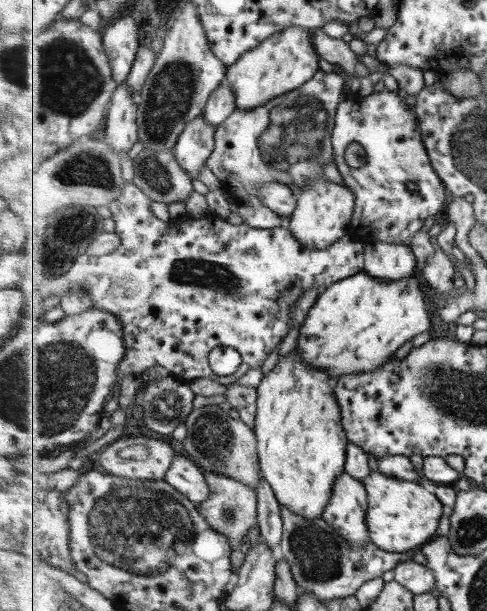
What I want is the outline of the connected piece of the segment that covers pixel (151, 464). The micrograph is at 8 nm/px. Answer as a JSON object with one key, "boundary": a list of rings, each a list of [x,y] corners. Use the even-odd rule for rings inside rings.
{"boundary":[[[130,435],[109,444],[100,453],[98,463],[106,472],[120,478],[159,481],[165,479],[177,457],[176,449],[170,443],[141,435]]]}

